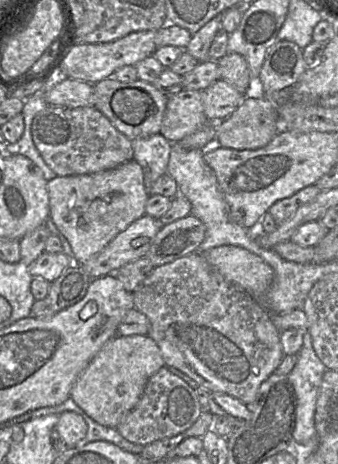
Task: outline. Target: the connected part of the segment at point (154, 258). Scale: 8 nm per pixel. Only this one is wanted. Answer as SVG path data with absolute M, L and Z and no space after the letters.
M189 214L163 226L144 257L158 267L196 252L205 237L205 224Z

